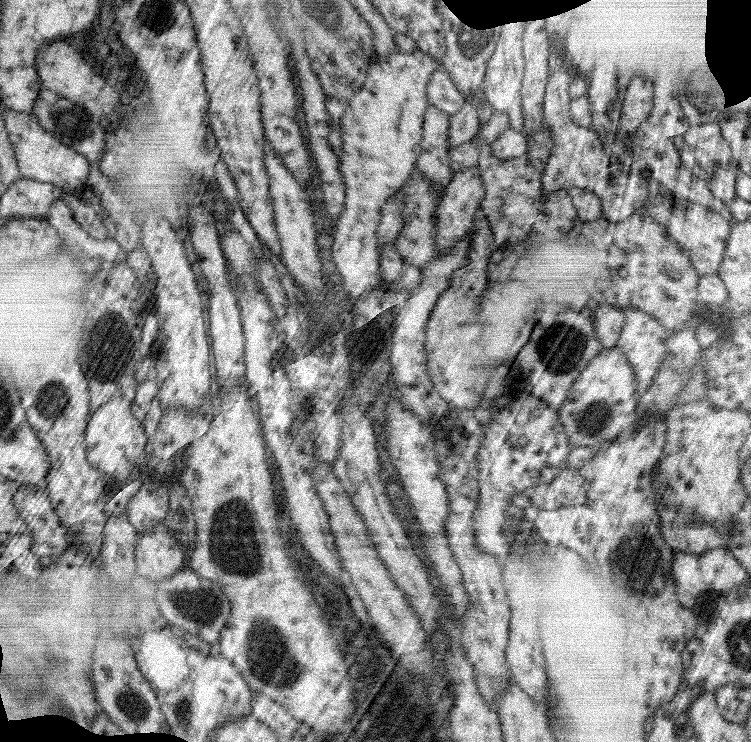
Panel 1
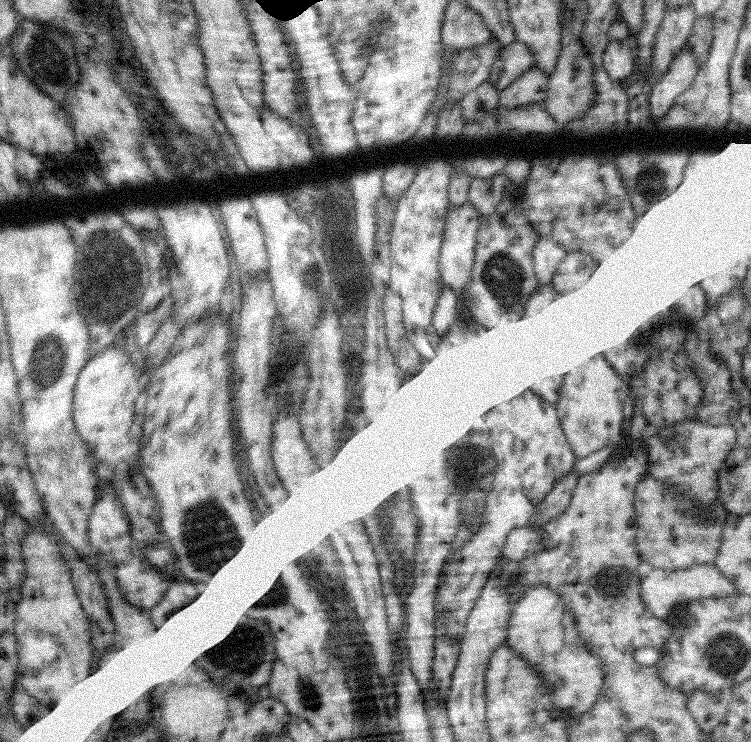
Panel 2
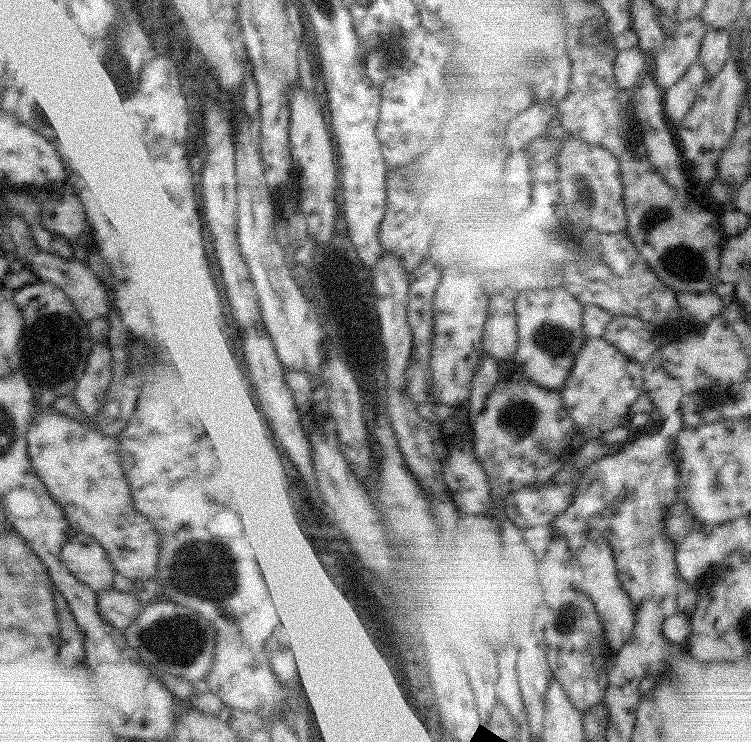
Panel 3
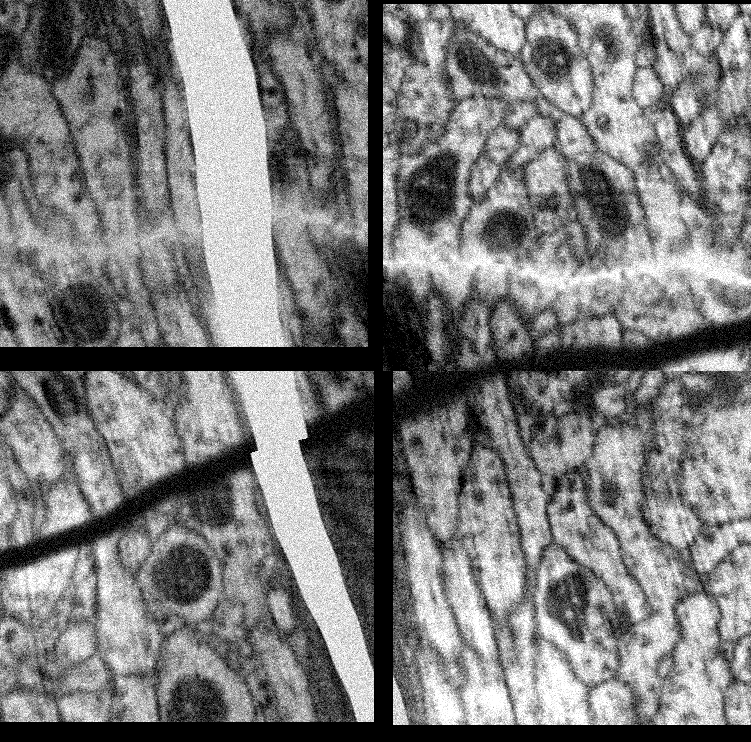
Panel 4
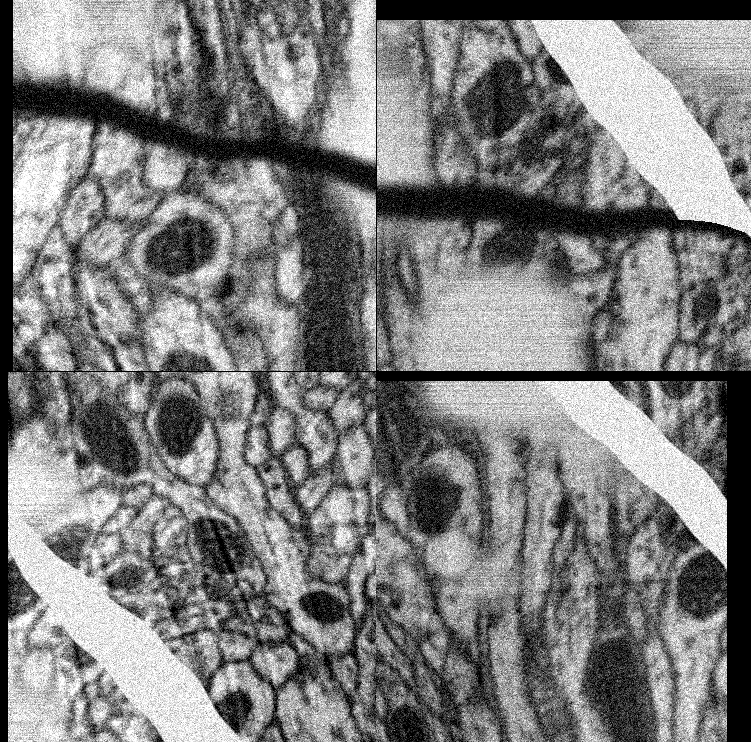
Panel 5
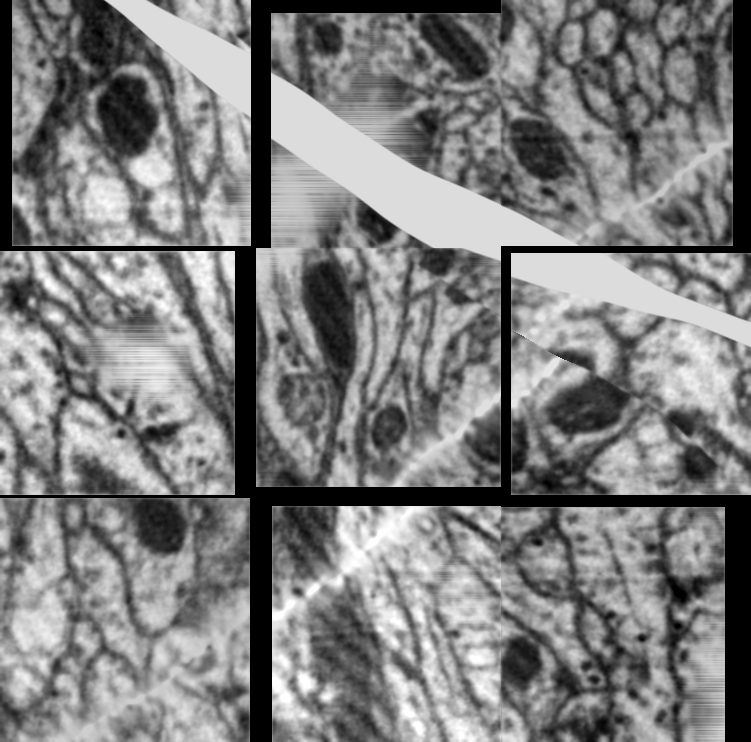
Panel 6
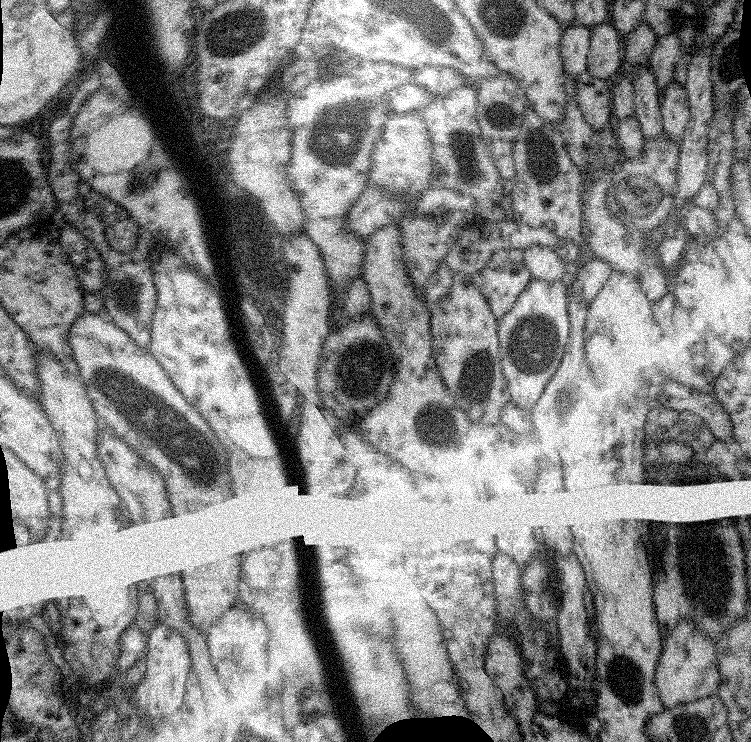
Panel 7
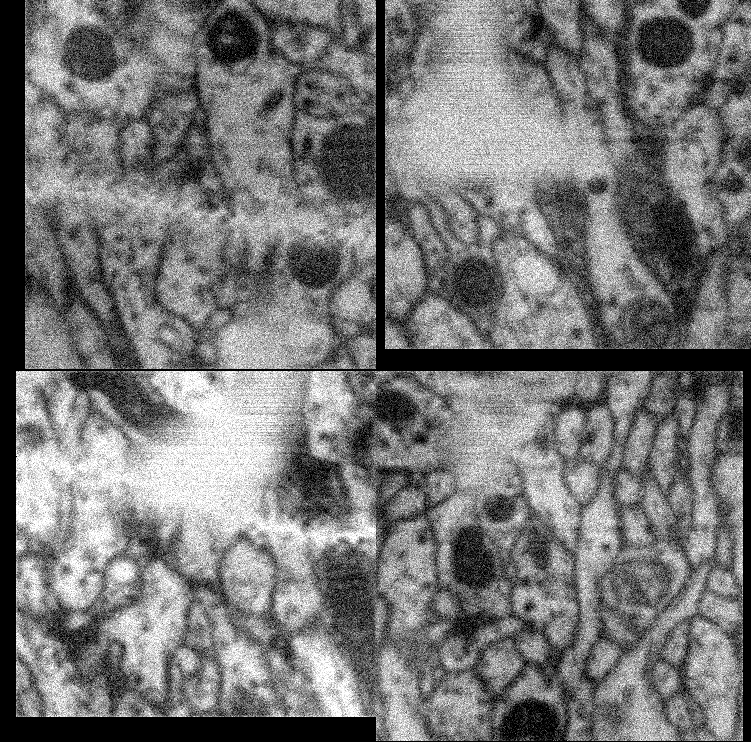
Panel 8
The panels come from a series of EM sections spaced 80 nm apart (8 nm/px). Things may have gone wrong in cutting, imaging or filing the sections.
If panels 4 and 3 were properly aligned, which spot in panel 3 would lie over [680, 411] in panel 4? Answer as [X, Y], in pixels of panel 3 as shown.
[685, 415]

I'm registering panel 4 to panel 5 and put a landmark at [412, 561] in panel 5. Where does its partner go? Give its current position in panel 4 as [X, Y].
[66, 140]

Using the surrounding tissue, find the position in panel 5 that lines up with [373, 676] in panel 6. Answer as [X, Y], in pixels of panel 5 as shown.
[346, 255]

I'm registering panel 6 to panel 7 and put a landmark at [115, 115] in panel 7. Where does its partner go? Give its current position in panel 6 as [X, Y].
[94, 161]

